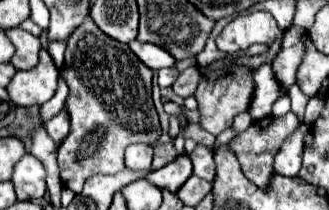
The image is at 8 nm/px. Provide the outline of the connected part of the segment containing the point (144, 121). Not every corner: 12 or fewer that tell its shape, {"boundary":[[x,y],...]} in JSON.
{"boundary":[[91,18],[65,50],[63,186],[155,144],[153,70]]}

